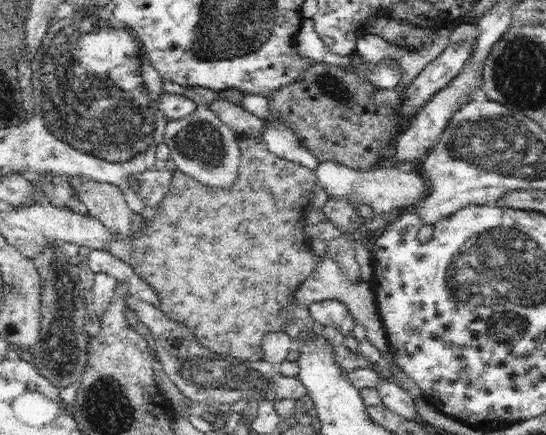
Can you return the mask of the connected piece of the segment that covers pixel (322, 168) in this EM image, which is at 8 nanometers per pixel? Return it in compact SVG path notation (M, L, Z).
M334 161L318 163L313 170L317 176L317 186L321 186L331 198L349 200L355 208L359 204L368 204L372 207L372 216L378 217L394 208L407 206L416 207L420 200L428 196L429 183L422 178L416 169L400 168L394 165L377 165L367 171L356 170Z

